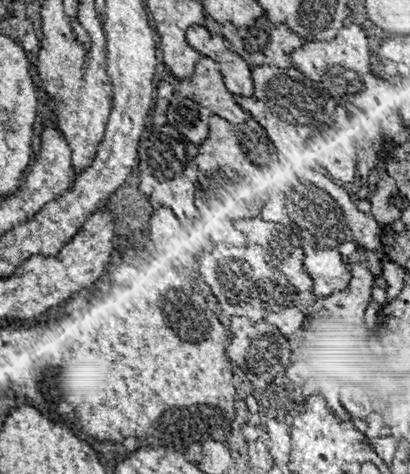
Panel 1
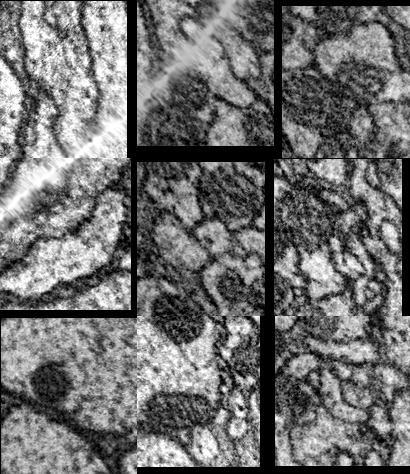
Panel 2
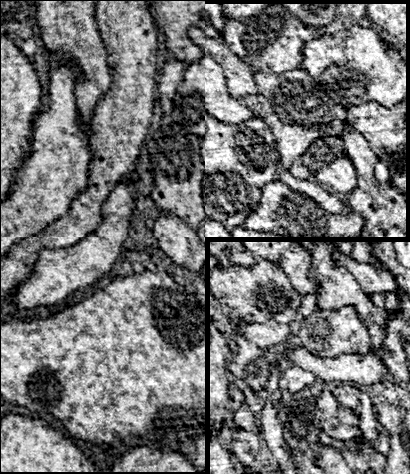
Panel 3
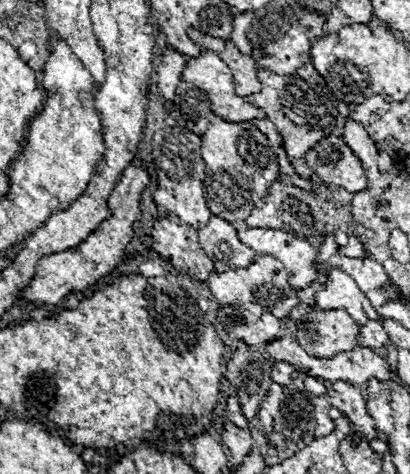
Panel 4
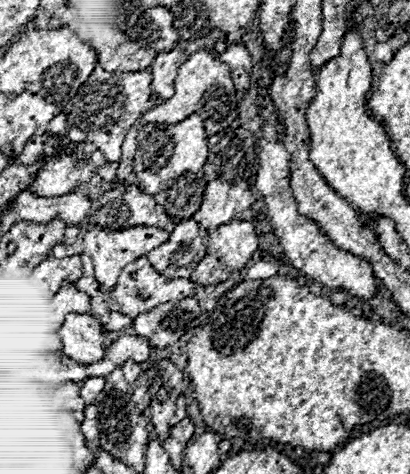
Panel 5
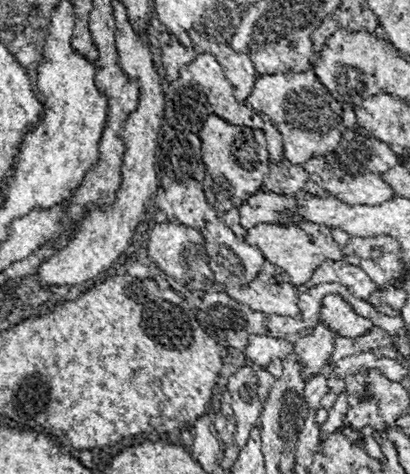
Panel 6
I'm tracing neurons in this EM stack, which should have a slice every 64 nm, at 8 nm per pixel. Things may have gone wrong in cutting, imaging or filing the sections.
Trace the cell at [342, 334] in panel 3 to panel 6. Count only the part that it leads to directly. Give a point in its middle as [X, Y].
[315, 350]

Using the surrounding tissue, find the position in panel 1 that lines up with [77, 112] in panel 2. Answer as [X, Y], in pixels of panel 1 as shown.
[89, 108]

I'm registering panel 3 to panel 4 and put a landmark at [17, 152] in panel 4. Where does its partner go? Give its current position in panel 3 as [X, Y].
[17, 153]

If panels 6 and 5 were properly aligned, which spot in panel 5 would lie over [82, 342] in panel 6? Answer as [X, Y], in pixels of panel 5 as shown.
[325, 345]

